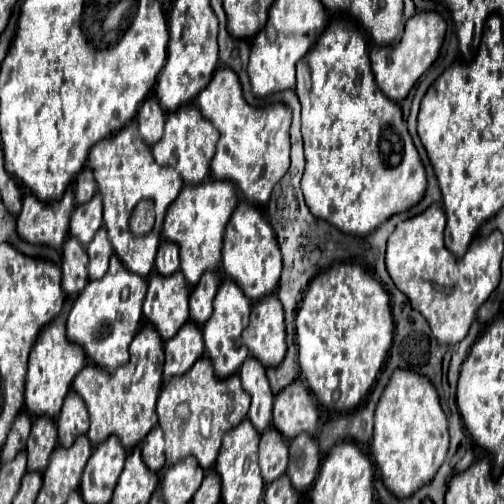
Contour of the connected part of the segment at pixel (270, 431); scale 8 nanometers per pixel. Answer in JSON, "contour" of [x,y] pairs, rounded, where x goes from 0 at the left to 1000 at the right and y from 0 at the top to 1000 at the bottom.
{"contour":[[[528,849],[516,865],[516,897],[512,897],[512,921],[524,944],[524,956],[536,960],[552,944],[567,937],[571,925],[571,873],[548,857],[548,849]]]}

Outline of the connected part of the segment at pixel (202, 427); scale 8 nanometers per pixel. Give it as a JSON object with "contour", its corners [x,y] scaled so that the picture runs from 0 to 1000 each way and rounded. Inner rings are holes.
{"contour":[[[413,706],[393,710],[369,742],[329,754],[310,798],[313,845],[329,869],[329,921],[349,921],[365,905],[389,905],[405,933],[421,929],[440,881],[440,865],[492,821],[492,806],[496,786],[480,770],[476,746],[460,742],[433,750]],[[361,802],[369,802],[365,825],[357,825]]]}

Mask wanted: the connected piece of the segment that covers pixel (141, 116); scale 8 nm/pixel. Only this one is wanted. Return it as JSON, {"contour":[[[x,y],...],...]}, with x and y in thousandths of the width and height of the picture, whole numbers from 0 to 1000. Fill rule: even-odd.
{"contour":[[[294,190],[286,198],[286,206],[274,218],[270,242],[278,250],[278,266],[282,274],[302,290],[310,286],[310,278],[317,278],[321,270],[321,254],[325,254],[325,230],[329,222],[317,214],[317,202],[306,190]]]}

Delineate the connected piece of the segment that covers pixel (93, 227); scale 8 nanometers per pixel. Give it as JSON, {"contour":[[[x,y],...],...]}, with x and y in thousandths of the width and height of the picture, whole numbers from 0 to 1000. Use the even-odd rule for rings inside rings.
{"contour":[[[190,385],[175,405],[159,405],[147,413],[143,433],[139,433],[139,464],[155,472],[163,488],[171,488],[187,464],[202,452],[202,397],[198,385]]]}

